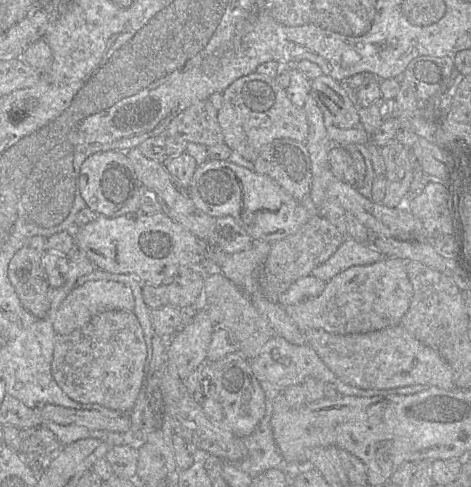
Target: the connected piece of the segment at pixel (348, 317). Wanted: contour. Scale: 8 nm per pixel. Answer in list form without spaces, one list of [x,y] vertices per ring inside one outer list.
[[[382,257],[373,264],[352,266],[327,281],[319,296],[285,309],[302,331],[323,329],[335,334],[358,334],[398,325],[406,314],[412,298],[412,286],[406,265],[407,261],[401,258]]]

